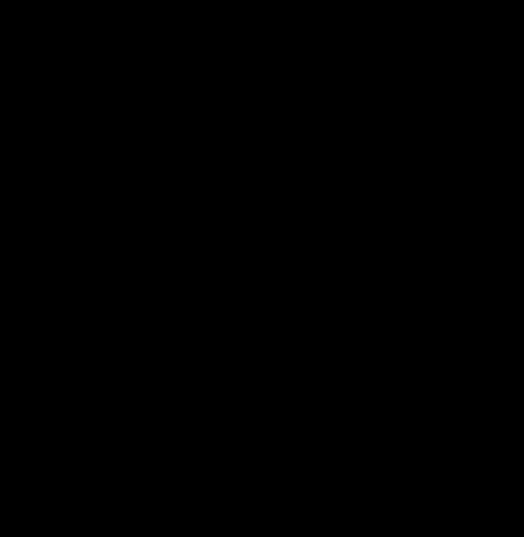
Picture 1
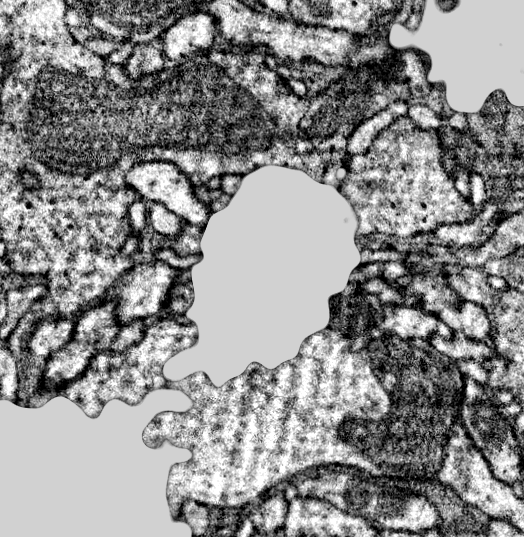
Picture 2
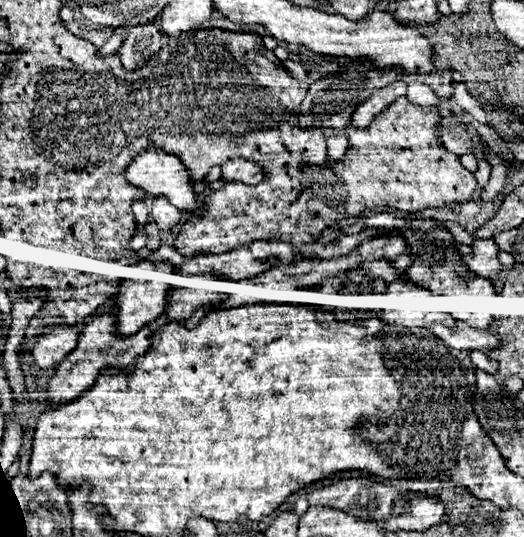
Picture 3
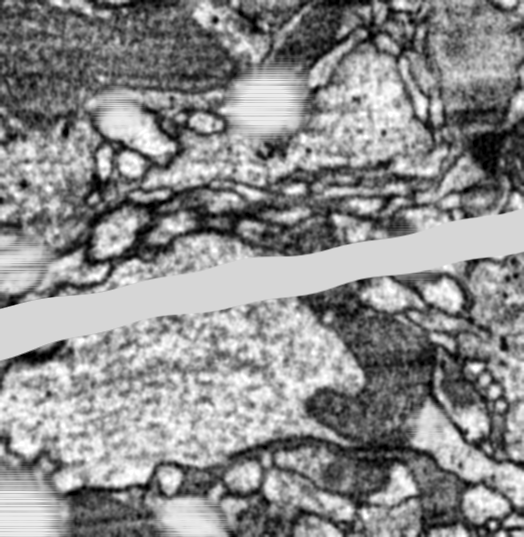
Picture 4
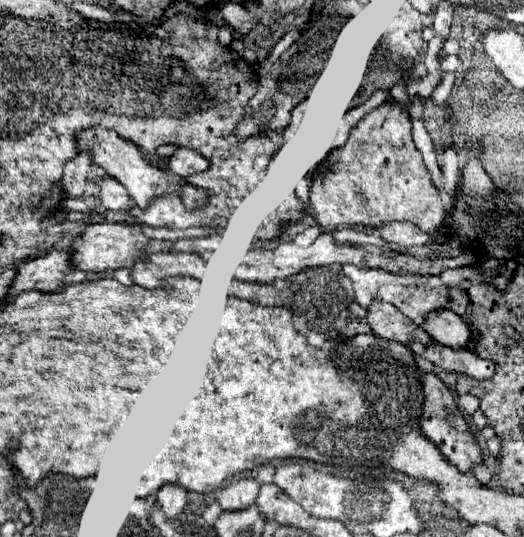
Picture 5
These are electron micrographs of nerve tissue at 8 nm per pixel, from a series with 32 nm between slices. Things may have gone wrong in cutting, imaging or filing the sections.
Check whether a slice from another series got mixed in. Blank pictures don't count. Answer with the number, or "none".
none

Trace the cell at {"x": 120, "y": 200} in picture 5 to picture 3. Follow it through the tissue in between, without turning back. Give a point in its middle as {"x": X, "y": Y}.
{"x": 166, "y": 217}

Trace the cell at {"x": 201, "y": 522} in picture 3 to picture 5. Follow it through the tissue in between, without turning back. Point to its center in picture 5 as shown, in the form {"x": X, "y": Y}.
{"x": 171, "y": 499}

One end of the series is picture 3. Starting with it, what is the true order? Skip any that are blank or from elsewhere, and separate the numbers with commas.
3, 2, 4, 5

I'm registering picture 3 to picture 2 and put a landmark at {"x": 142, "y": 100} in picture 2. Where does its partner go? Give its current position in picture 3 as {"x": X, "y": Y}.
{"x": 143, "y": 83}

